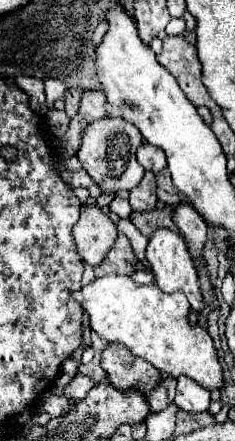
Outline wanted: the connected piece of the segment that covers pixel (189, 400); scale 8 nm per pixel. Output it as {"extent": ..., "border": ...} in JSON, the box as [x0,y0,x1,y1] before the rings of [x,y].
{"extent":[175,377,211,413],"border":[[[179,377],[177,379],[177,397],[175,397],[175,405],[183,411],[189,413],[199,413],[199,411],[207,411],[211,403],[209,391],[203,389],[199,383],[195,383],[189,377]]]}

